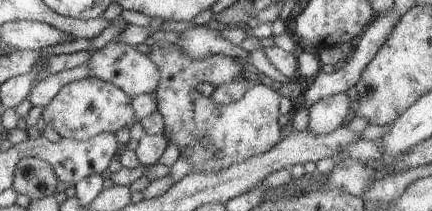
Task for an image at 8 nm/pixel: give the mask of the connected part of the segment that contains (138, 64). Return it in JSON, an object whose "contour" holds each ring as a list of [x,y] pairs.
{"contour":[[[111,41],[106,46],[95,50],[86,61],[89,65],[89,78],[97,78],[122,89],[129,97],[153,93],[160,82],[160,71],[155,62],[145,54],[139,52],[136,46],[124,42]]]}

